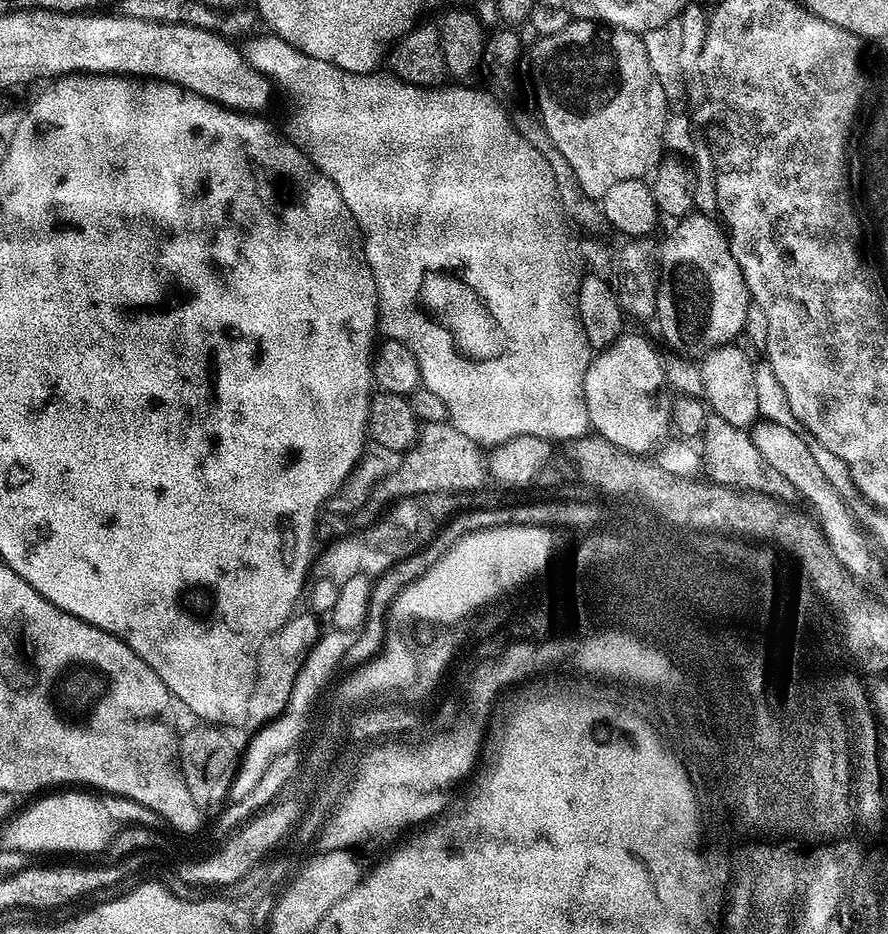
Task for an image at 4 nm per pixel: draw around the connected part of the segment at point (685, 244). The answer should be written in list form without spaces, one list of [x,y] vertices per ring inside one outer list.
[[[689,214],[673,224],[660,252],[658,248],[654,320],[660,323],[660,332],[673,353],[696,358],[712,348],[733,343],[735,336],[744,332],[750,297],[728,245],[727,231],[711,215]]]

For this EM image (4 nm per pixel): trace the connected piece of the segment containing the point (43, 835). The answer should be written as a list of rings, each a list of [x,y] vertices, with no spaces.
[[[77,790],[71,795],[63,795],[60,791],[53,796],[48,795],[52,794],[41,795],[37,804],[30,805],[25,812],[17,811],[3,825],[2,844],[5,849],[25,854],[55,854],[60,848],[100,848],[100,844],[108,840],[108,816],[104,816],[106,809],[94,803],[93,795],[81,795]]]

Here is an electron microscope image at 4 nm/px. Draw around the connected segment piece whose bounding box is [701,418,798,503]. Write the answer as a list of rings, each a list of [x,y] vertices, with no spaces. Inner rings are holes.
[[[719,418],[709,419],[702,432],[701,451],[704,472],[711,481],[741,491],[775,496],[781,503],[793,503],[797,499],[794,485],[760,455],[747,431],[730,426]]]

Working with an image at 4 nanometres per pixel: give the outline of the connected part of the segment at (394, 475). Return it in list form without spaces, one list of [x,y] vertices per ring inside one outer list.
[[[450,422],[442,424],[421,423],[418,439],[403,453],[400,465],[380,480],[378,491],[384,500],[396,502],[401,497],[422,495],[444,490],[448,492],[470,492],[483,489],[486,482],[486,462],[481,445],[474,443]]]

